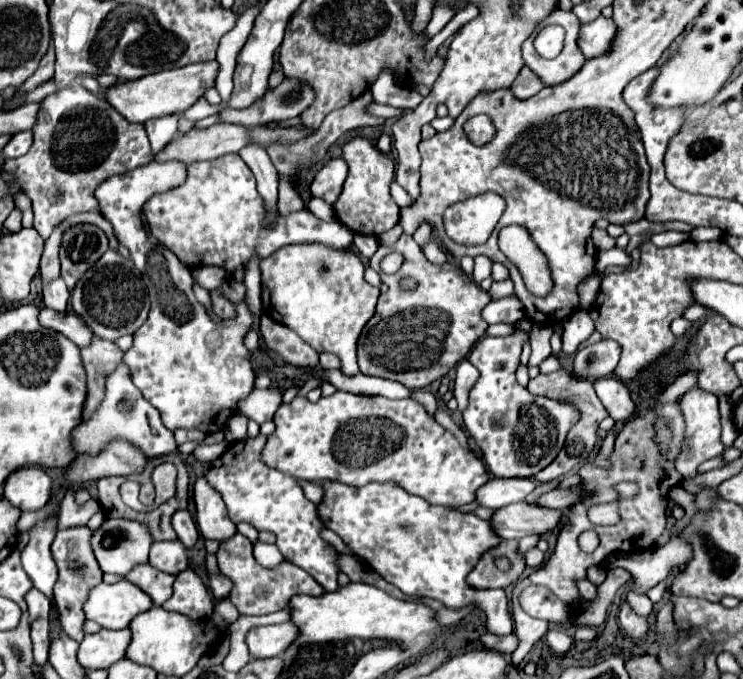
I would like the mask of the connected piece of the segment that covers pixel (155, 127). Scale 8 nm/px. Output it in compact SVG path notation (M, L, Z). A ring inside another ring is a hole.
M172 114L157 119L152 119L144 123L151 148L153 152L161 150L178 131L179 115Z

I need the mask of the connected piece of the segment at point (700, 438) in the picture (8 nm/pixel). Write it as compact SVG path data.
M691 388L689 392L685 392L681 398L681 410L685 414L685 422L687 422L687 432L685 432L685 444L683 444L683 452L679 454L675 466L681 472L683 480L689 482L693 480L699 472L699 464L703 464L705 460L717 456L723 452L723 444L721 444L721 416L719 416L719 408L717 408L717 398L709 392Z

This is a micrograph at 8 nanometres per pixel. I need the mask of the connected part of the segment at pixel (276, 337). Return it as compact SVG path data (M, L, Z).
M261 316L259 332L267 350L279 354L287 364L299 368L315 368L317 366L317 352L305 344L293 330L287 326L271 320L269 316Z

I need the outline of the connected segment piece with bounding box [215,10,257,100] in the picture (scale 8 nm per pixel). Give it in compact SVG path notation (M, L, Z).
M249 10L249 14L241 14L237 18L237 26L225 34L225 38L221 38L219 50L217 50L217 64L219 64L219 72L215 78L215 88L219 90L221 98L227 100L231 90L233 90L233 70L235 70L235 58L241 52L241 48L245 46L251 28L253 28L253 20L255 20L257 10Z

